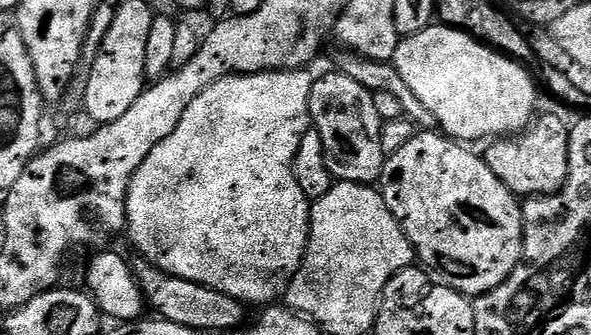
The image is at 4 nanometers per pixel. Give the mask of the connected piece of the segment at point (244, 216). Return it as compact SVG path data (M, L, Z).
M285 69L282 71L268 71L265 73L248 73L246 75L232 75L223 77L217 83L210 85L205 91L201 91L201 95L197 95L197 99L193 99L193 103L189 103L189 107L185 111L185 115L181 115L181 123L177 123L177 127L173 131L173 135L169 135L167 140L157 143L157 147L153 147L153 151L149 155L149 159L145 159L145 163L141 163L141 167L133 175L131 186L127 192L127 223L125 233L131 236L131 241L135 244L135 249L142 260L156 265L161 271L173 275L177 279L189 279L193 283L201 283L210 289L221 291L225 295L229 295L233 299L246 303L248 306L259 305L258 307L267 307L272 303L278 302L280 298L287 292L287 285L293 279L293 275L297 275L297 271L303 262L303 256L307 250L307 234L311 231L311 205L308 202L305 191L301 191L301 187L297 187L297 179L293 175L293 159L297 147L301 143L301 139L306 135L307 130L312 128L311 124L311 108L309 107L309 95L311 88L315 82L315 77L310 74L307 69Z

